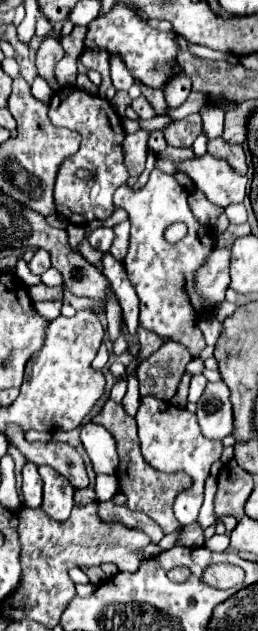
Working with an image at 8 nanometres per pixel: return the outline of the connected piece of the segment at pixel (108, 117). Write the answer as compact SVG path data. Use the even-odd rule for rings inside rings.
M68 86L68 88L60 88L58 92L54 92L50 100L48 118L52 120L52 124L76 130L82 136L80 150L74 156L68 156L60 164L60 172L56 174L54 204L56 204L58 214L66 218L66 222L78 224L78 226L88 226L94 220L100 220L100 222L108 220L116 210L112 204L114 190L126 184L130 178L128 168L124 164L124 152L122 152L122 140L126 132L122 128L120 116L116 114L116 110L110 106L108 100ZM80 168L90 170L92 178L80 180L76 176Z

